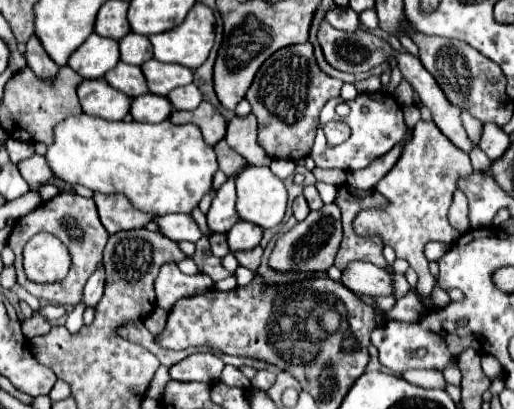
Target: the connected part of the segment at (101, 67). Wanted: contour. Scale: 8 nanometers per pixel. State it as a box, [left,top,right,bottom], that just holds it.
[70,35,120,79]

